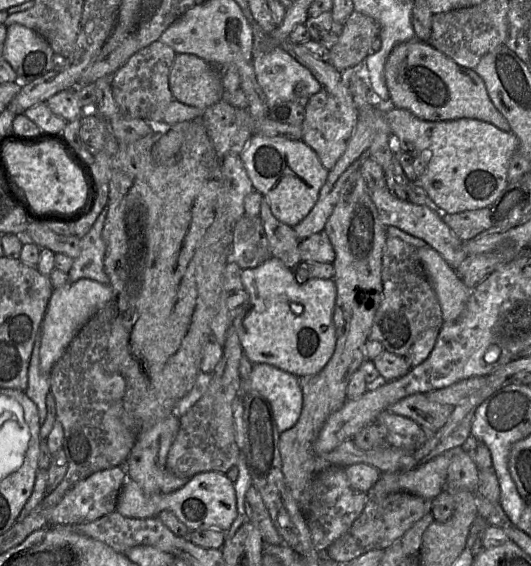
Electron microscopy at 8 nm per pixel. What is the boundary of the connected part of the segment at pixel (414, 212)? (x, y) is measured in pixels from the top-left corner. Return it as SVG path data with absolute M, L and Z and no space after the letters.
M388 188L370 190L370 197L384 226L395 226L410 235L423 239L428 246L439 252L453 269L459 267L469 256L465 242L453 233L431 206L403 201L395 197Z

